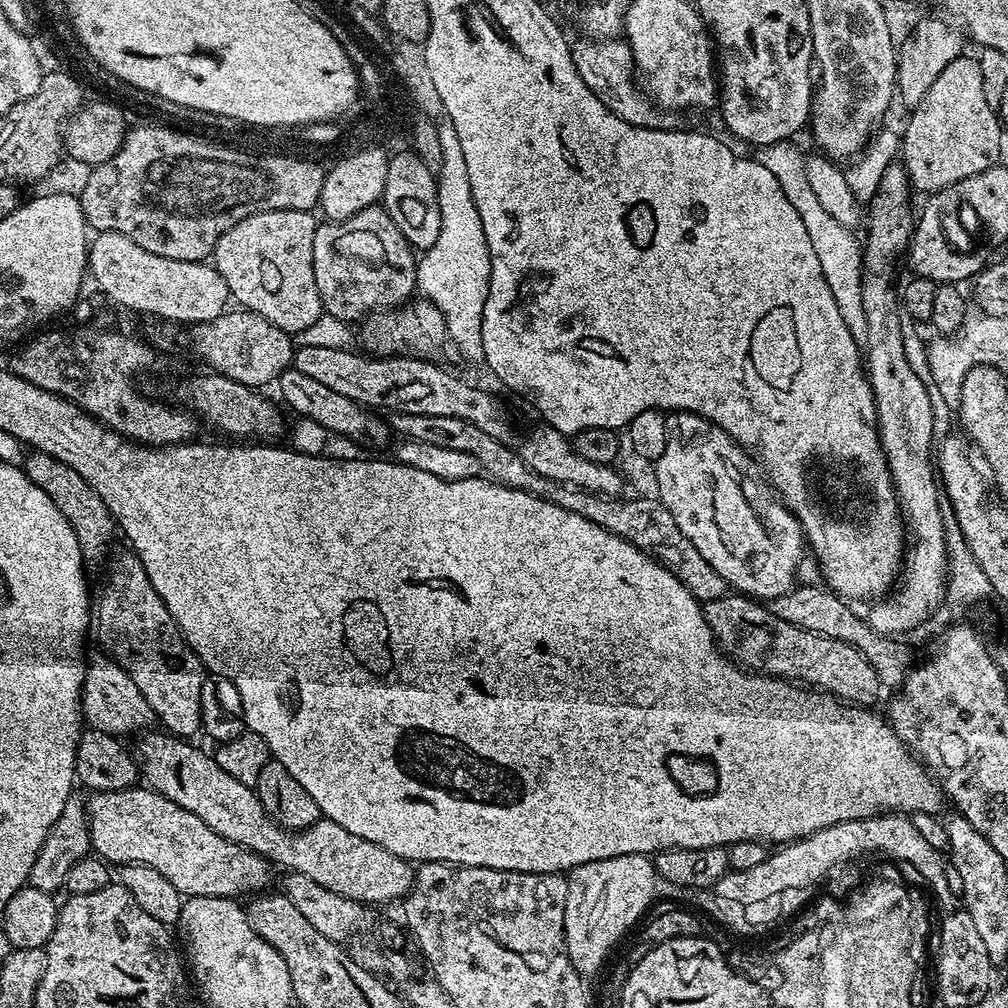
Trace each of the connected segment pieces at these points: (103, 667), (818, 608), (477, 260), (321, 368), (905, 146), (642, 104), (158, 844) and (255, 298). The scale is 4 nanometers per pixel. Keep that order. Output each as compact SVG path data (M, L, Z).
M99 654L87 661L84 673L84 693L80 696L80 706L84 710L84 722L88 728L97 728L111 736L135 737L153 727L154 717L142 690L134 686L134 678L122 670L107 654Z
M817 583L818 585L802 584L793 586L786 594L767 601L767 608L778 618L790 622L790 626L798 626L807 632L834 638L838 642L846 642L850 646L854 646L854 650L862 653L866 662L870 662L870 666L874 666L881 685L885 689L899 689L914 664L914 659L912 660L911 654L908 653L907 646L903 644L905 641L875 632L863 615L855 616L852 613L853 605L844 597L837 596L831 588L821 586L819 583Z
M444 122L436 129L438 134L438 142L442 144L442 170L436 176L436 193L438 194L438 214L442 214L442 226L438 230L438 242L434 242L434 246L423 249L422 255L416 262L416 287L419 295L423 299L428 300L434 307L444 315L444 321L448 327L448 339L460 351L460 356L464 360L469 360L472 364L480 364L484 358L482 350L482 314L486 306L486 294L490 290L490 270L492 263L490 262L490 246L486 246L486 233L482 230L482 218L478 214L478 206L474 206L474 193L470 191L470 177L466 174L466 157L462 155L462 145L458 142L458 134L454 134L452 125Z
M299 346L295 349L294 366L302 374L322 382L322 386L343 394L362 406L372 410L388 408L389 413L438 414L445 418L463 418L464 421L478 426L490 438L511 441L512 428L500 409L500 400L491 396L484 388L439 368L436 362L419 356L377 355L376 360L359 356L348 348L330 346Z
M962 54L938 74L934 86L917 108L911 109L908 125L902 131L902 163L908 171L908 183L917 193L931 194L943 188L954 186L954 182L962 182L962 178L970 178L974 174L982 174L982 170L997 167L1000 156L1000 131L1002 125L997 109L986 102L986 90L982 86L982 66L975 55Z
M580 38L571 45L572 61L578 70L578 78L590 86L594 98L606 106L622 122L630 122L634 126L643 128L666 128L673 129L675 113L663 106L657 106L646 95L643 87L638 83L636 63L632 57L632 51L627 39L617 38L614 40L590 40Z
M147 786L110 790L109 792L92 792L86 800L88 806L88 825L92 839L92 852L101 860L112 866L121 864L141 864L150 866L180 892L181 897L190 896L227 896L241 898L247 892L260 894L272 880L273 865L265 856L254 854L210 830L198 814L190 814L190 810L182 810L170 798L153 792Z
M270 210L254 214L238 222L238 226L226 230L226 234L218 238L211 254L218 274L226 278L229 297L241 309L261 315L289 334L306 330L306 326L318 322L322 314L318 286L314 286L314 234L318 223L317 217L314 217L312 212L302 210Z

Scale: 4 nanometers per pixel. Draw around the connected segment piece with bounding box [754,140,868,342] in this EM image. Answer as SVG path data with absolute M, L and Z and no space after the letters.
M792 140L763 145L755 153L754 158L760 165L766 166L770 174L778 181L778 186L789 199L794 210L798 211L798 216L805 223L806 234L813 243L814 254L821 263L822 272L826 277L826 284L830 292L834 295L834 302L838 305L838 310L842 313L842 318L846 321L846 326L850 329L850 334L854 334L857 342L864 342L867 338L866 314L862 310L862 282L864 281L864 249L861 237L853 229L842 226L842 222L837 221L819 204L811 189L810 182L807 181L805 153L795 145Z

